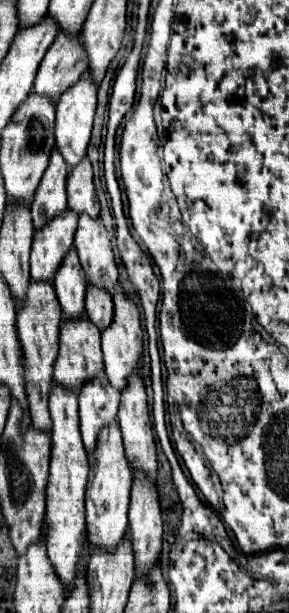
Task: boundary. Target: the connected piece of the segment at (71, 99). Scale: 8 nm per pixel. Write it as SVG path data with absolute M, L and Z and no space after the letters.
M84 72L84 78L80 78L80 82L76 82L76 86L72 86L72 90L68 90L68 94L64 94L56 106L56 148L70 168L74 168L86 156L96 104L98 86L92 86L92 78L88 78L88 72Z

